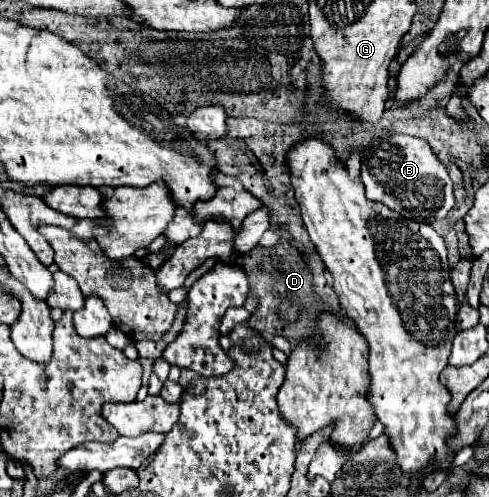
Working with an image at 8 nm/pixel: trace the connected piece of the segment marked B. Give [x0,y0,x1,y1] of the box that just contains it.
[361,135,455,221]

